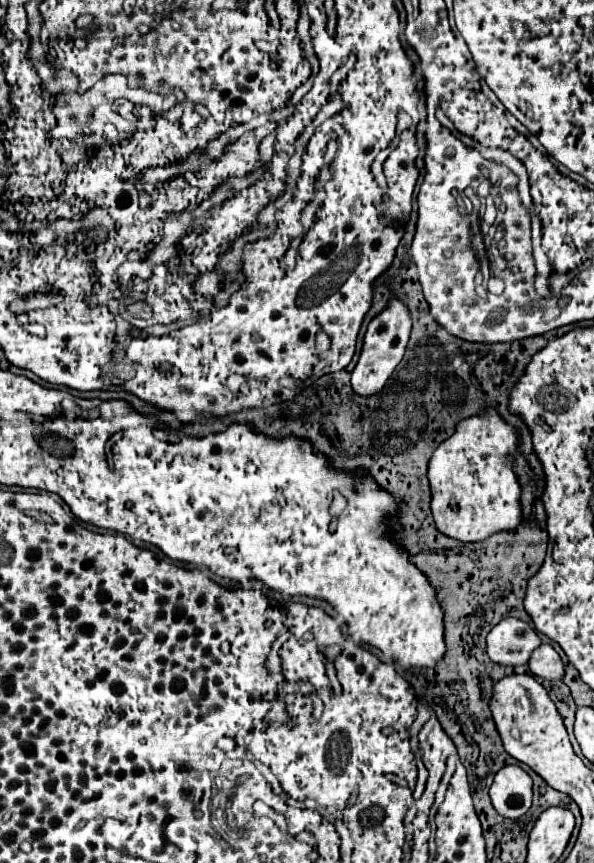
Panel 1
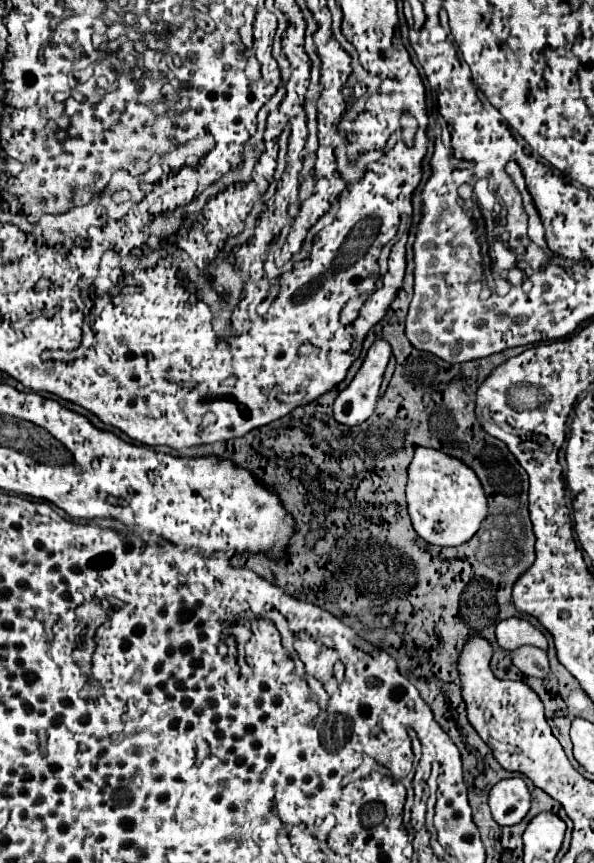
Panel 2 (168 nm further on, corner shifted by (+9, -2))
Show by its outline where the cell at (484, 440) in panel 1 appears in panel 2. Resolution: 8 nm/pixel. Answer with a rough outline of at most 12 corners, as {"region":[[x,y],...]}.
{"region":[[417,449],[407,503],[431,545],[467,543],[485,489],[461,459]]}

